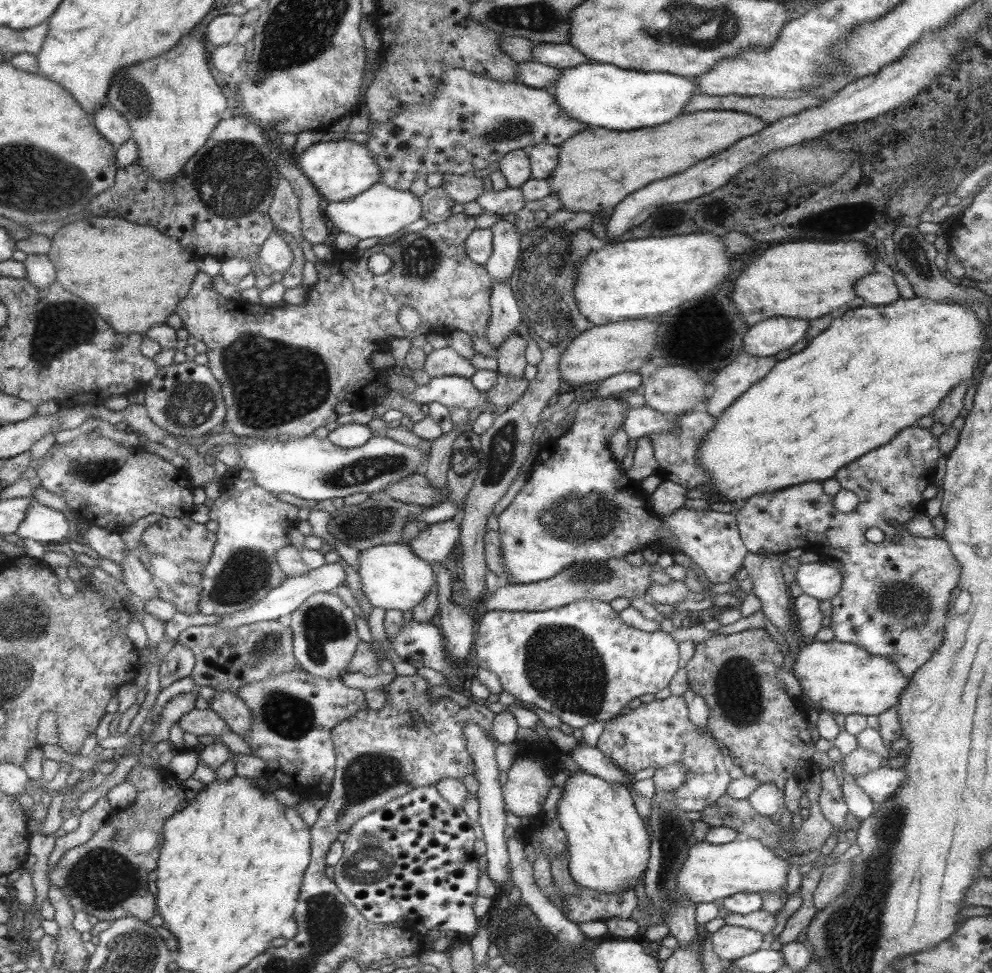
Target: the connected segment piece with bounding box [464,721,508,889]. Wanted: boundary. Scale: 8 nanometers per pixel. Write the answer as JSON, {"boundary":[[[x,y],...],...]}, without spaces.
{"boundary":[[[467,722],[466,730],[467,742],[466,748],[472,757],[474,762],[473,777],[477,781],[477,792],[476,798],[479,802],[478,809],[478,820],[481,826],[481,832],[483,833],[483,842],[486,846],[485,858],[487,858],[487,876],[494,882],[494,885],[499,889],[502,885],[507,882],[507,866],[508,863],[508,847],[506,846],[505,838],[503,838],[503,829],[506,826],[505,814],[504,814],[504,803],[502,800],[501,787],[499,786],[498,778],[500,771],[498,770],[495,762],[495,744],[489,741],[487,733],[483,729],[479,729],[477,724]]]}

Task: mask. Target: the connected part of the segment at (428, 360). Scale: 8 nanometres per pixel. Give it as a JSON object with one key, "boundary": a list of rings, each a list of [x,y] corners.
{"boundary":[[[449,347],[432,350],[424,359],[421,369],[429,375],[429,378],[459,376],[469,379],[476,371],[469,360],[461,358]]]}

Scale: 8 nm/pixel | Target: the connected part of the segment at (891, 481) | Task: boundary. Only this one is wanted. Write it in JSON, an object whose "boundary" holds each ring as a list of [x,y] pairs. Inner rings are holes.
{"boundary":[[[907,427],[895,435],[891,442],[839,468],[833,479],[841,489],[853,492],[858,498],[855,510],[847,514],[835,510],[832,496],[822,492],[821,481],[815,481],[750,496],[734,515],[742,543],[752,554],[783,555],[799,548],[805,553],[829,556],[841,564],[842,588],[830,600],[833,640],[856,644],[871,655],[893,660],[906,678],[913,675],[923,663],[929,662],[935,651],[942,646],[952,592],[961,578],[962,566],[951,555],[946,540],[924,540],[919,536],[911,536],[905,527],[901,527],[923,510],[921,492],[933,482],[935,462],[940,456],[937,439],[929,429]],[[871,526],[883,532],[881,542],[871,543],[863,536]],[[895,534],[901,536],[900,541],[893,542]]]}

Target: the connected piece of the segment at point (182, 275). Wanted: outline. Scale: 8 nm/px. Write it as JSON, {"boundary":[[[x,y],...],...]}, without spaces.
{"boundary":[[[89,216],[68,225],[59,225],[47,255],[55,263],[58,284],[69,292],[75,292],[76,296],[83,296],[91,306],[99,310],[101,317],[105,318],[116,332],[127,335],[138,333],[143,336],[152,325],[165,324],[165,319],[174,313],[177,302],[186,296],[198,272],[196,258],[183,249],[176,239],[159,234],[155,228],[151,228],[151,225],[139,228],[137,223],[119,216],[101,218]]]}

